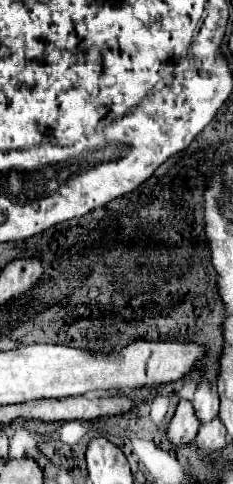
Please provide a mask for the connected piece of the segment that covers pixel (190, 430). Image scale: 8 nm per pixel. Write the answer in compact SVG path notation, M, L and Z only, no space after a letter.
M179 400L177 404L177 410L175 410L175 416L169 424L169 440L173 444L187 444L187 442L193 442L193 438L197 436L197 430L199 430L201 422L195 414L195 408L189 400Z

